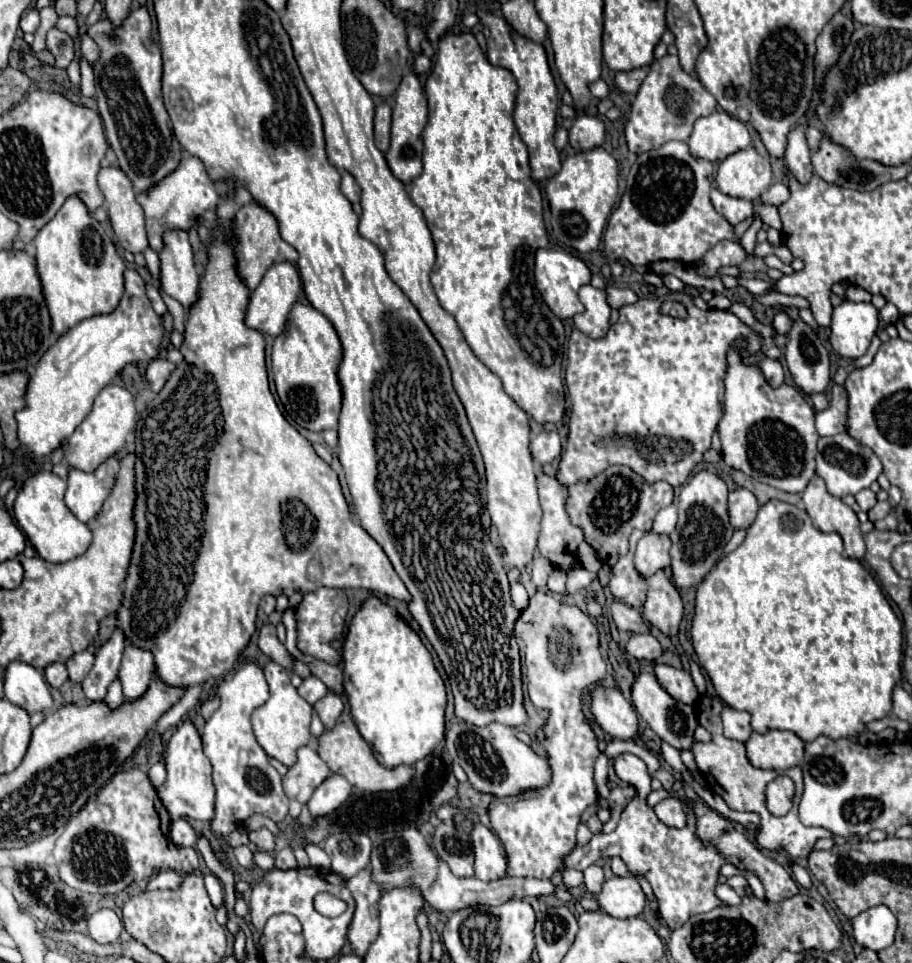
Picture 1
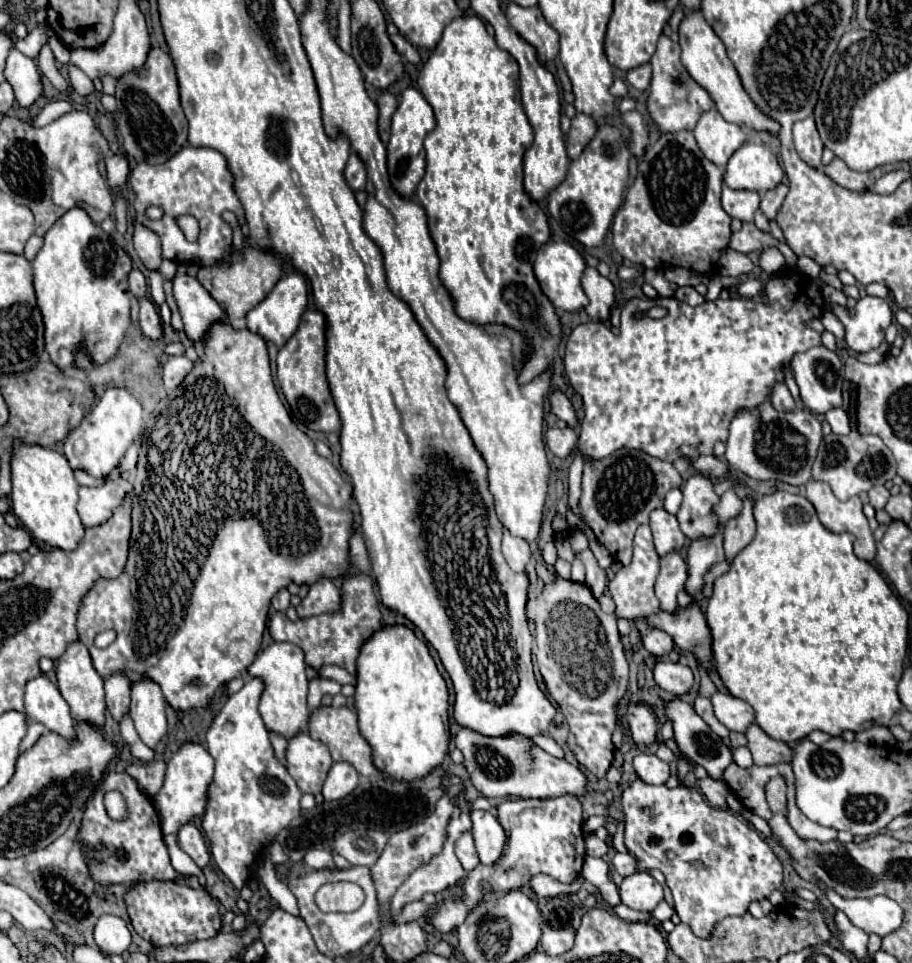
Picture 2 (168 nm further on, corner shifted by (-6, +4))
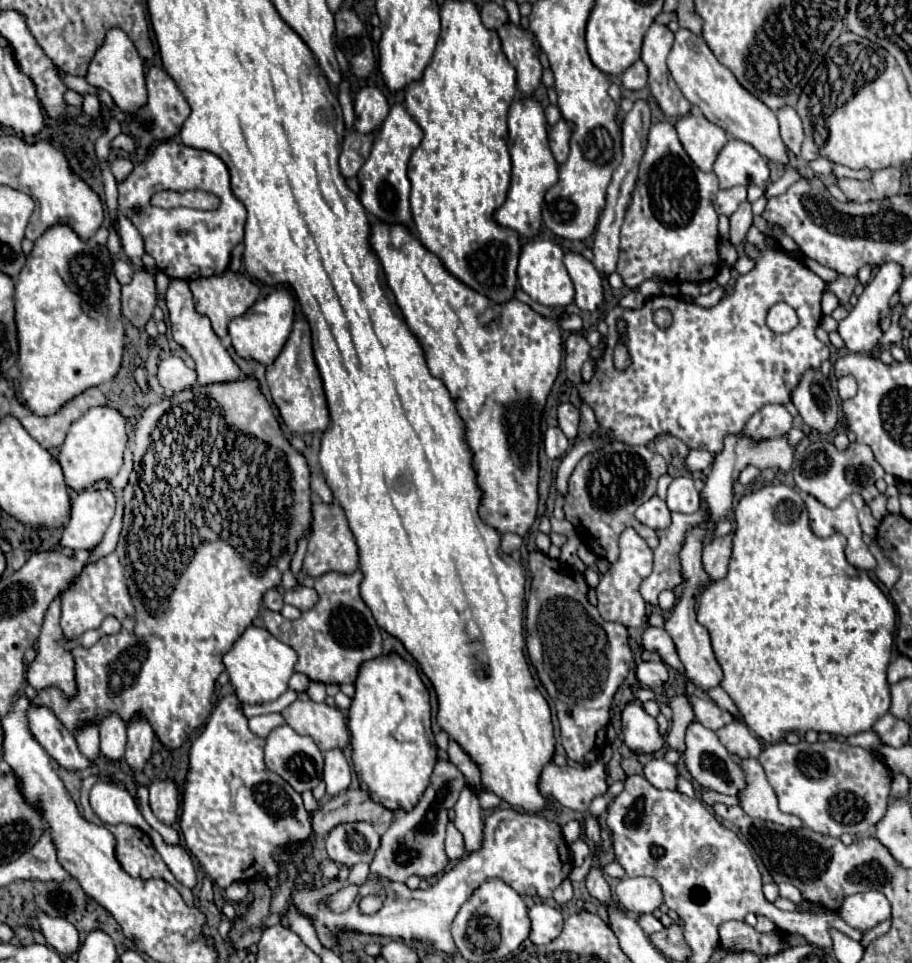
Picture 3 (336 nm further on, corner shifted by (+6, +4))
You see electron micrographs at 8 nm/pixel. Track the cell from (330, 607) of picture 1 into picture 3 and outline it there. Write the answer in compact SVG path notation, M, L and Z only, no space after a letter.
M277 586L277 590L283 594L283 600L285 604L291 604L295 608L299 608L301 612L307 612L309 608L313 608L313 604L317 604L319 596L317 596L317 590L315 588L307 588L307 586L295 586L293 590L285 592L281 586Z

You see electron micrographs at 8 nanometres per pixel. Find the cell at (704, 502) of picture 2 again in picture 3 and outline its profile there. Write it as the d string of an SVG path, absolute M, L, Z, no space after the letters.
M689 476L673 478L667 490L667 506L671 512L683 512L683 514L693 514L699 510L701 500L699 492L693 486L693 478Z

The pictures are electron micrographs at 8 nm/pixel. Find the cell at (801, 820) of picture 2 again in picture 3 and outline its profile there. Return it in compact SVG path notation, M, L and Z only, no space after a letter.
M747 758L739 762L739 768L745 772L745 788L741 790L739 804L751 818L761 818L767 822L781 824L785 828L801 828L803 822L793 814L783 814L777 808L777 796L767 782L765 770L759 760Z

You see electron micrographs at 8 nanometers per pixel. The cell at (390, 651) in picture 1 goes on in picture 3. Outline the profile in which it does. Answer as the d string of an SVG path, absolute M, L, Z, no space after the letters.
M395 652L379 656L377 660L365 660L359 668L347 720L352 763L371 798L389 810L411 810L425 792L437 762L429 700L429 690L417 668Z

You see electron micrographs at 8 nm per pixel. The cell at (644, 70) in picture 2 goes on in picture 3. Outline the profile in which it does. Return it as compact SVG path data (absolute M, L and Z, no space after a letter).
M637 60L631 68L621 74L621 82L627 90L641 90L647 84L647 68L641 60Z

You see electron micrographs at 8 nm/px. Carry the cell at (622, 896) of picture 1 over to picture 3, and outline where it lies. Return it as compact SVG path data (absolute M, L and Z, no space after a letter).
M621 878L615 888L615 898L625 910L635 914L653 912L663 902L661 886L653 878Z

